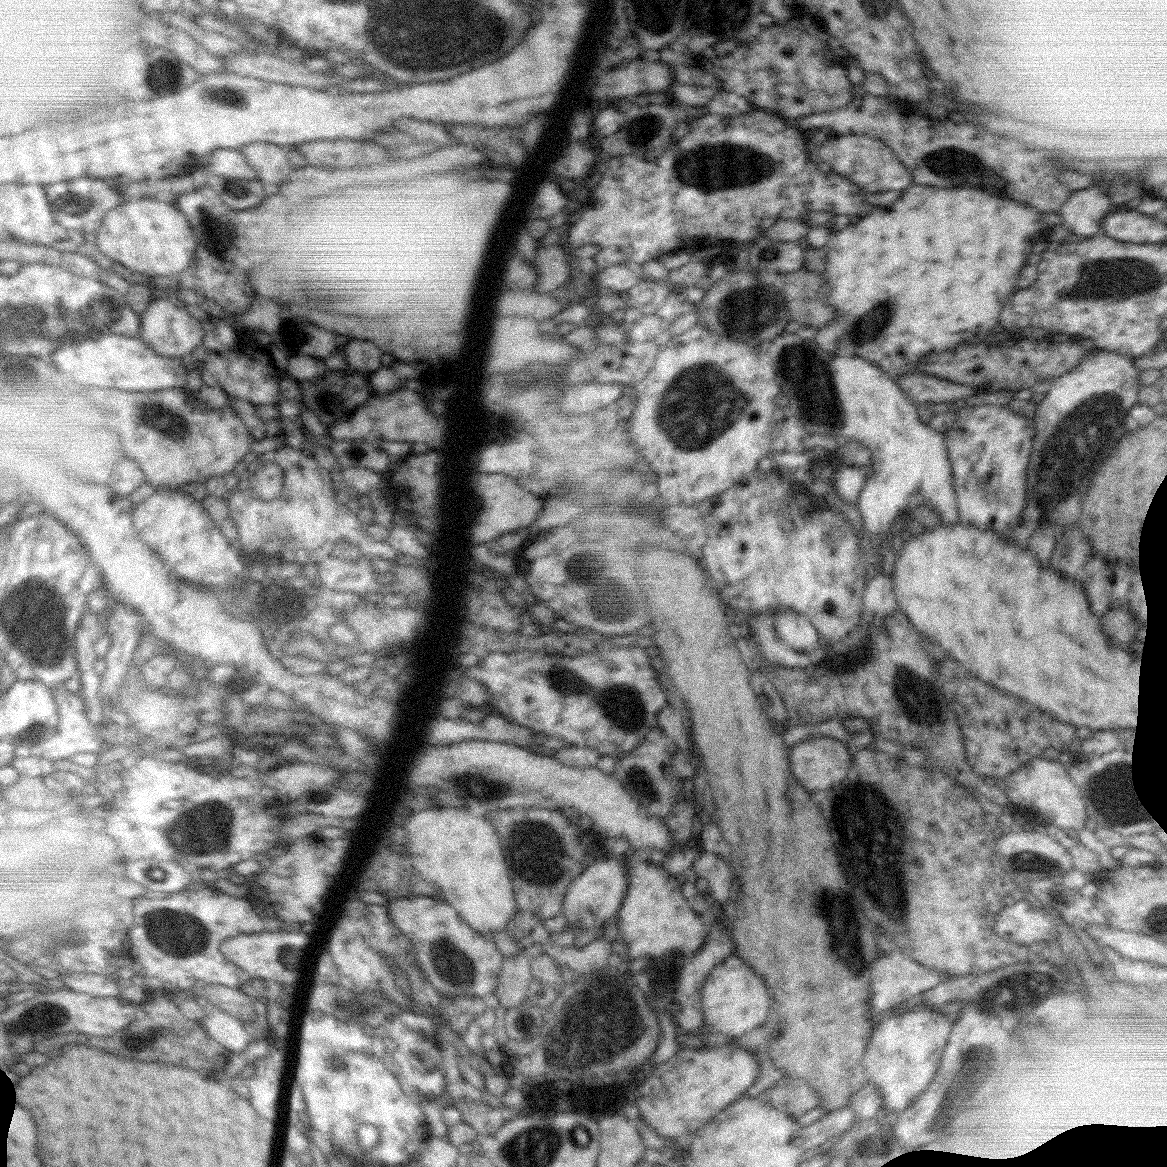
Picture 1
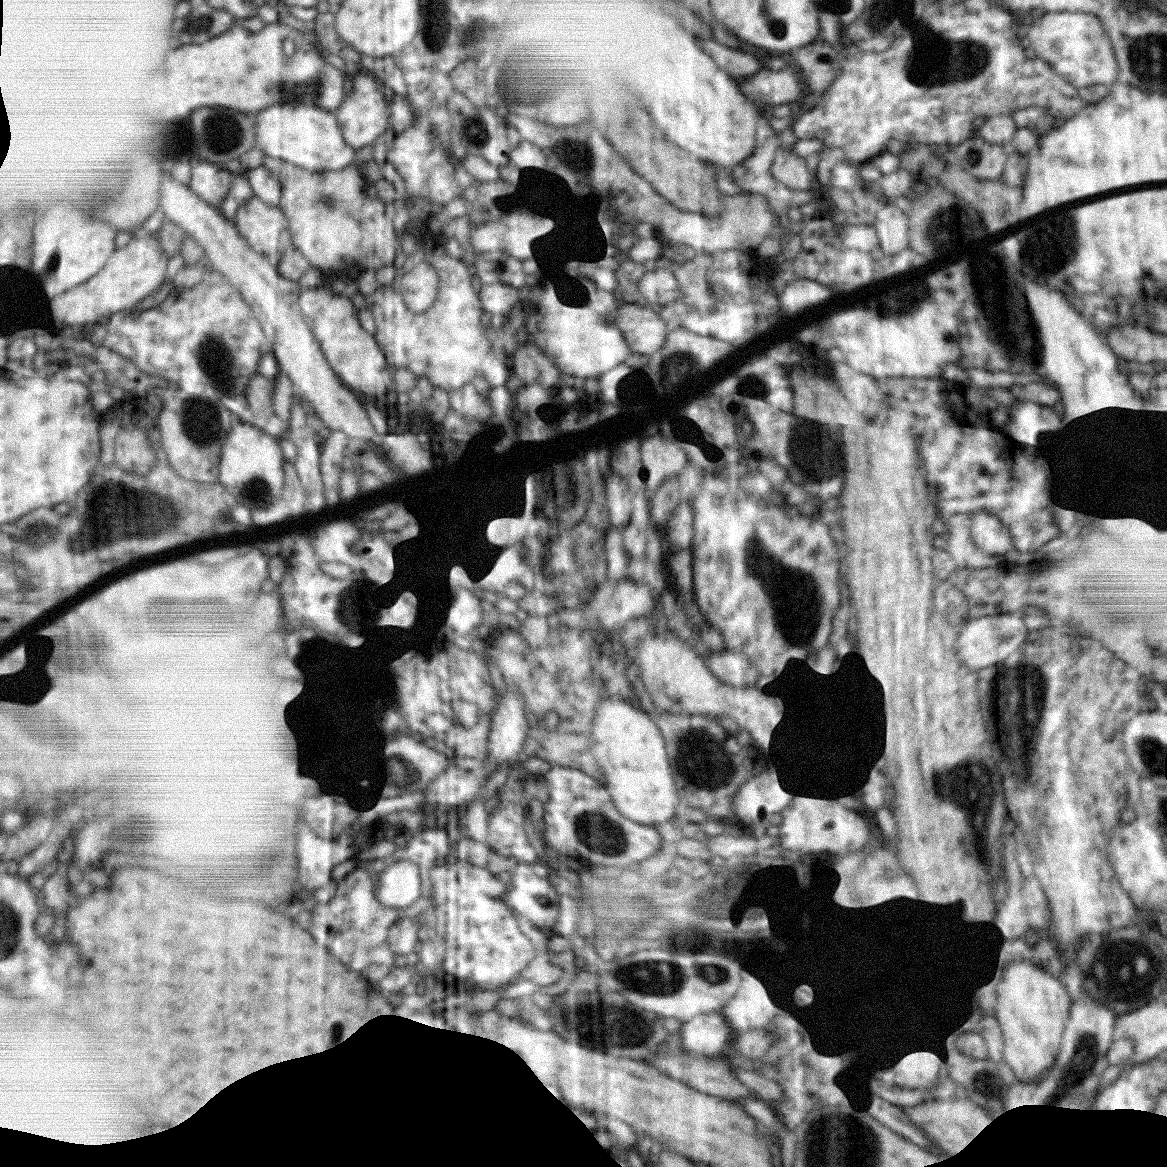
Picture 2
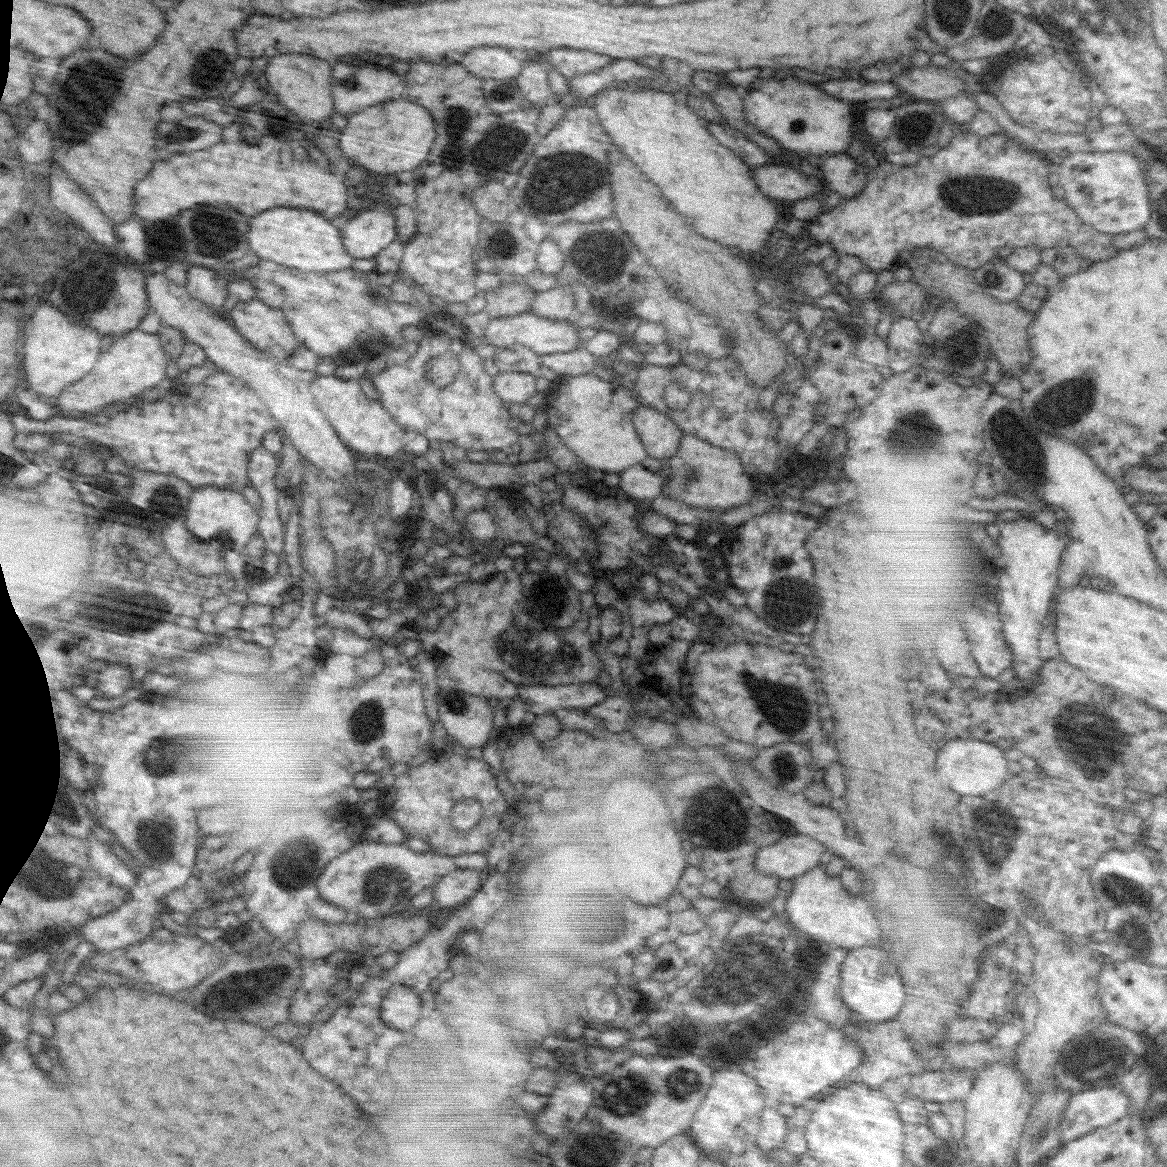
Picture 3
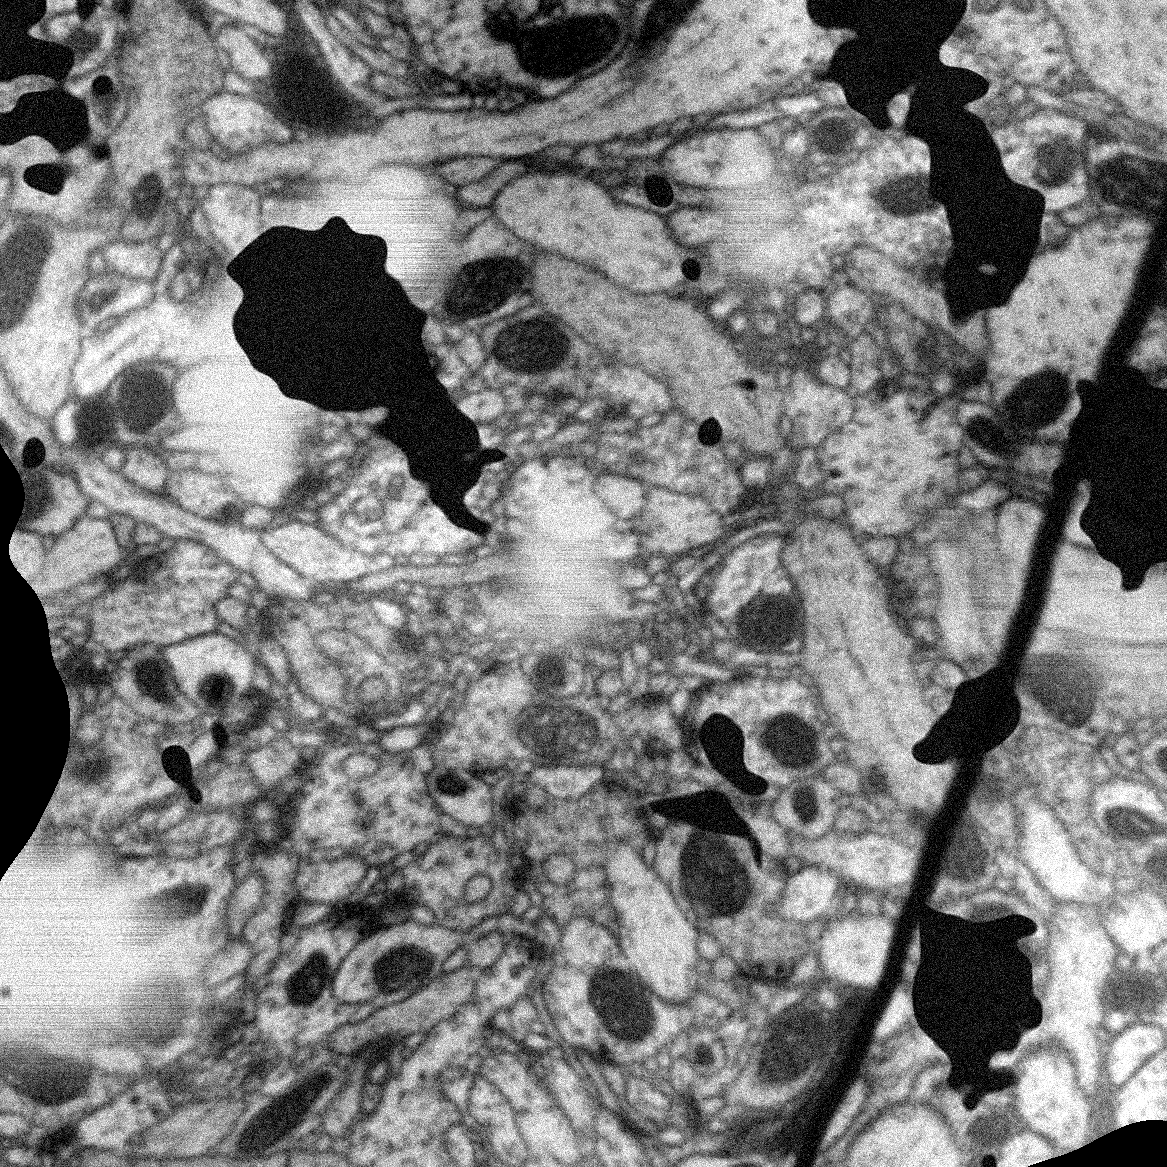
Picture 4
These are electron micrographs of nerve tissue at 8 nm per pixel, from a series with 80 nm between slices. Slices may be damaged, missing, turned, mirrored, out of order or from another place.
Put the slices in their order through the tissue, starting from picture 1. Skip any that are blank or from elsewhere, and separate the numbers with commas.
1, 2, 3, 4

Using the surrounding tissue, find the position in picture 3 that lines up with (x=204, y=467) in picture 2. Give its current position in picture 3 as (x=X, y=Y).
(x=204, y=557)

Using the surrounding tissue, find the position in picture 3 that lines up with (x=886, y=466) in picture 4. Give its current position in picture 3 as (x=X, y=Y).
(x=905, y=455)

